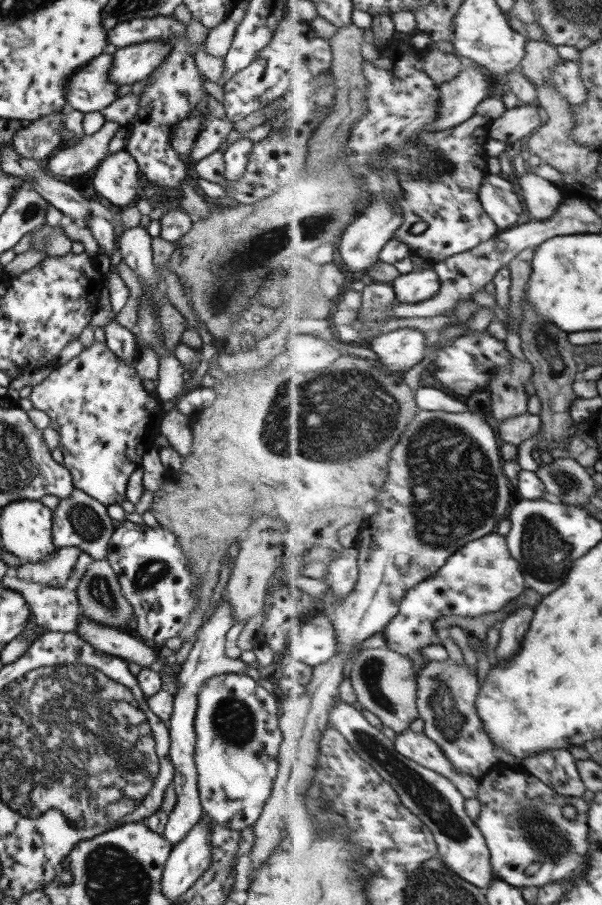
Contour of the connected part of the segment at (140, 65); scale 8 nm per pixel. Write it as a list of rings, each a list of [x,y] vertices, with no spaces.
[[[145,41],[118,48],[113,57],[108,77],[117,86],[133,84],[147,77],[170,53],[172,46],[163,41]]]

